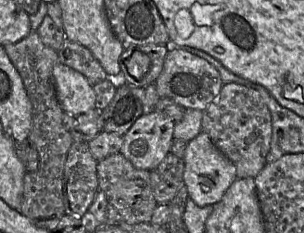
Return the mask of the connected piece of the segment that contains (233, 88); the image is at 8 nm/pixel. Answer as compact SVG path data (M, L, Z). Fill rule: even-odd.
M224 83L218 96L203 110L202 131L233 162L237 178L255 178L267 164L272 117L255 89L238 83Z

